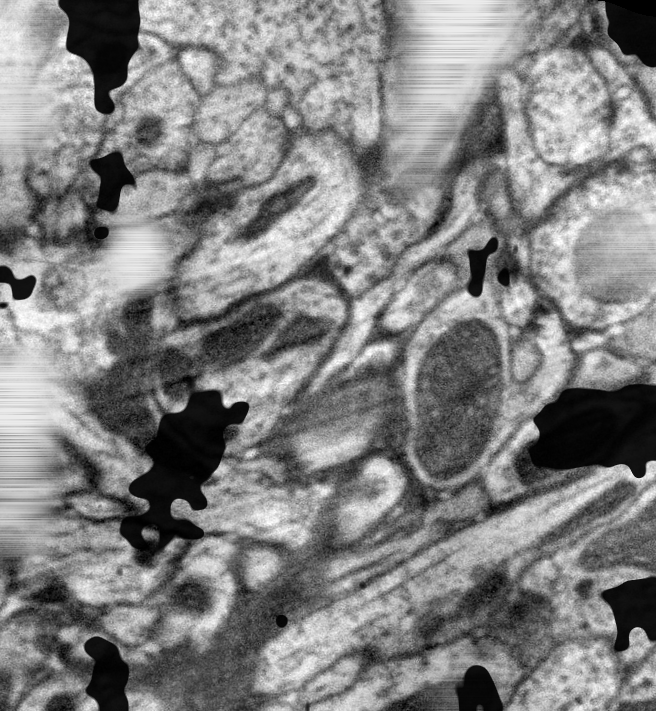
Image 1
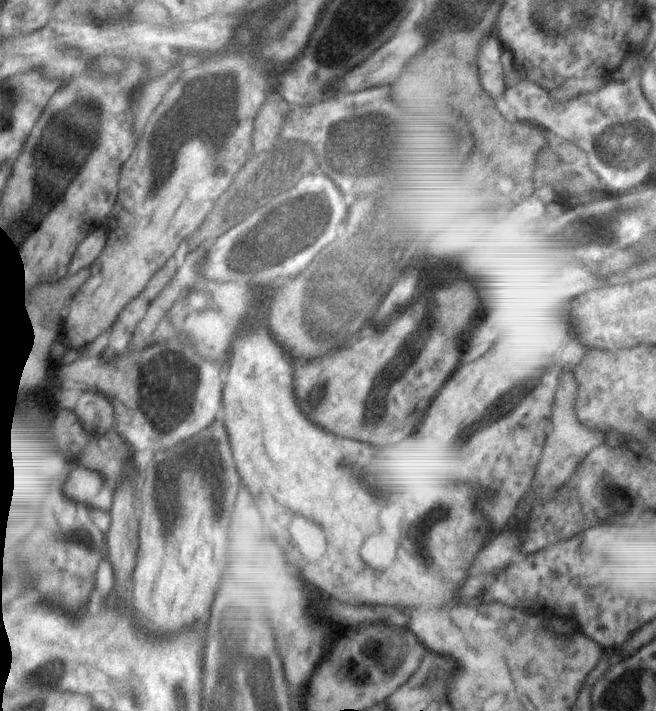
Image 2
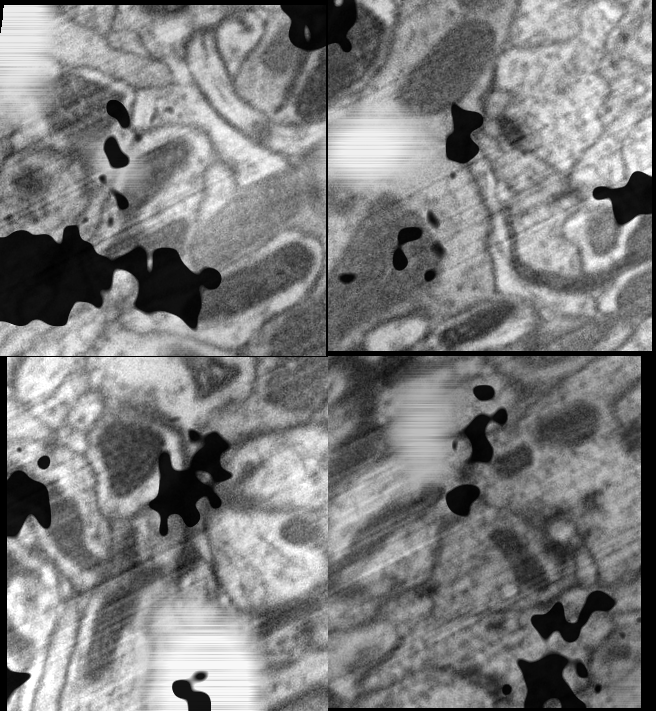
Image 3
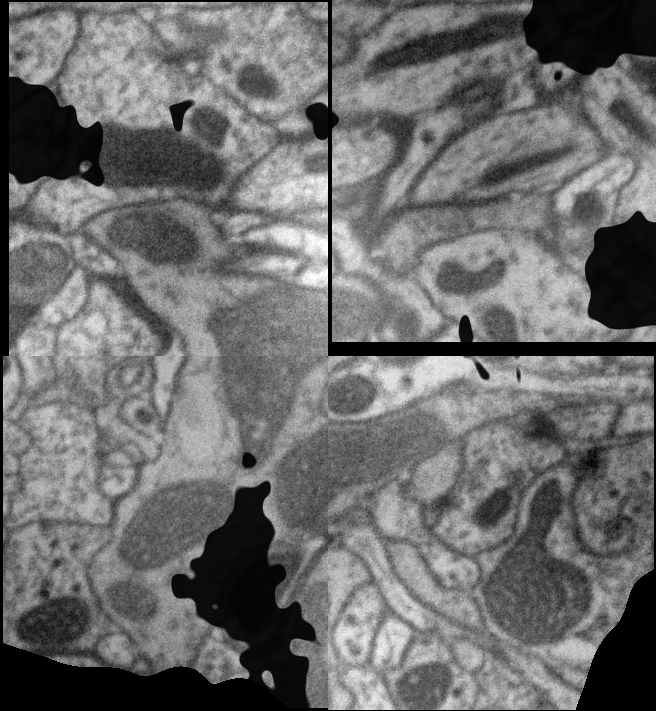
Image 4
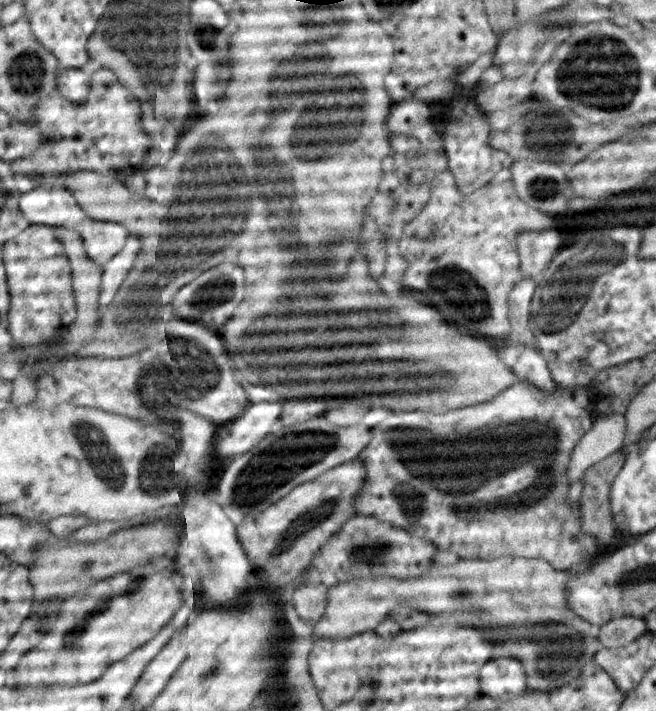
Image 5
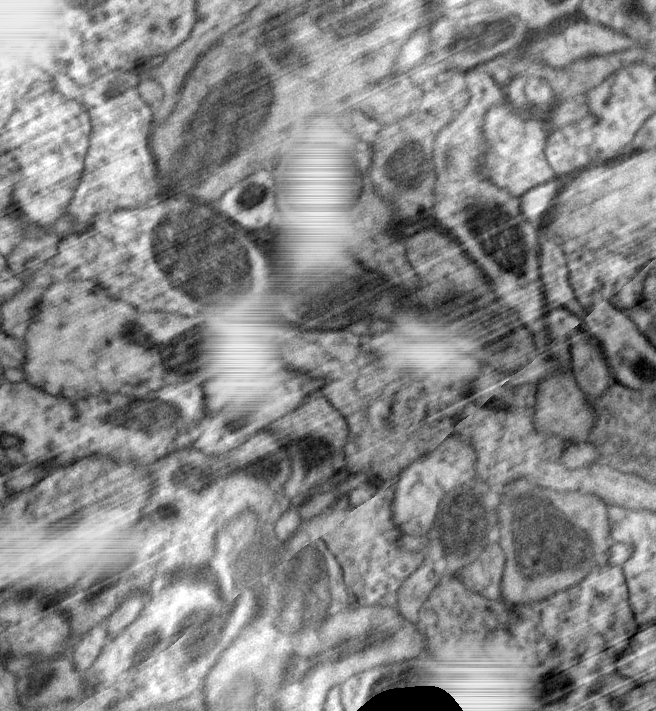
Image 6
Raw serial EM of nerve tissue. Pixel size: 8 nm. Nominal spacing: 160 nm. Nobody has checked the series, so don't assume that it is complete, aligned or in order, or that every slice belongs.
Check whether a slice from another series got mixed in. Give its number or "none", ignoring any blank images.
none

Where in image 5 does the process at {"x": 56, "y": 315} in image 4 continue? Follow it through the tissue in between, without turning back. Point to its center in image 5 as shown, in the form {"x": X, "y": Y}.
{"x": 522, "y": 297}

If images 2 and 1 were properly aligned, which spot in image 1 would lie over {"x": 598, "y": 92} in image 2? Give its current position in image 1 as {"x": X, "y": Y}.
{"x": 537, "y": 214}

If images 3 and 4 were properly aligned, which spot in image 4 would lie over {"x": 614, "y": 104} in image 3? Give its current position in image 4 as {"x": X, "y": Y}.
{"x": 10, "y": 452}

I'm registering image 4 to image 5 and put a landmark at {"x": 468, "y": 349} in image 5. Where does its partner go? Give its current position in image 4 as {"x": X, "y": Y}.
{"x": 137, "y": 258}

